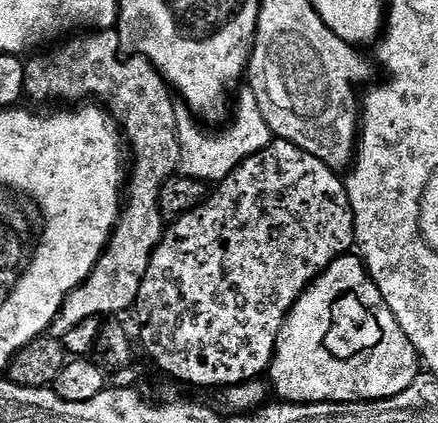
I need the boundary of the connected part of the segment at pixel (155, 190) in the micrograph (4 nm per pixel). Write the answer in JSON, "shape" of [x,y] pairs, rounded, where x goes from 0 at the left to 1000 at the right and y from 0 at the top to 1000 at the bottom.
{"shape":[[[208,71],[203,78],[160,87],[139,106],[126,109],[126,121],[107,118],[87,125],[80,139],[59,139],[57,232],[78,243],[114,243],[121,234],[187,234],[178,239],[221,239],[240,251],[269,286],[269,298],[283,312],[290,340],[306,345],[306,397],[292,404],[292,440],[283,452],[283,487],[269,513],[269,530],[251,556],[251,570],[233,596],[228,617],[210,636],[210,645],[146,712],[137,740],[119,759],[110,792],[142,804],[183,759],[201,759],[226,749],[269,749],[276,735],[288,735],[315,714],[320,674],[329,664],[329,645],[338,645],[338,617],[347,617],[347,598],[361,586],[361,572],[374,553],[374,520],[365,504],[365,452],[370,442],[409,402],[411,324],[402,305],[400,236],[388,234],[393,208],[370,175],[345,154],[326,130],[283,125],[279,92],[267,71]]]}

